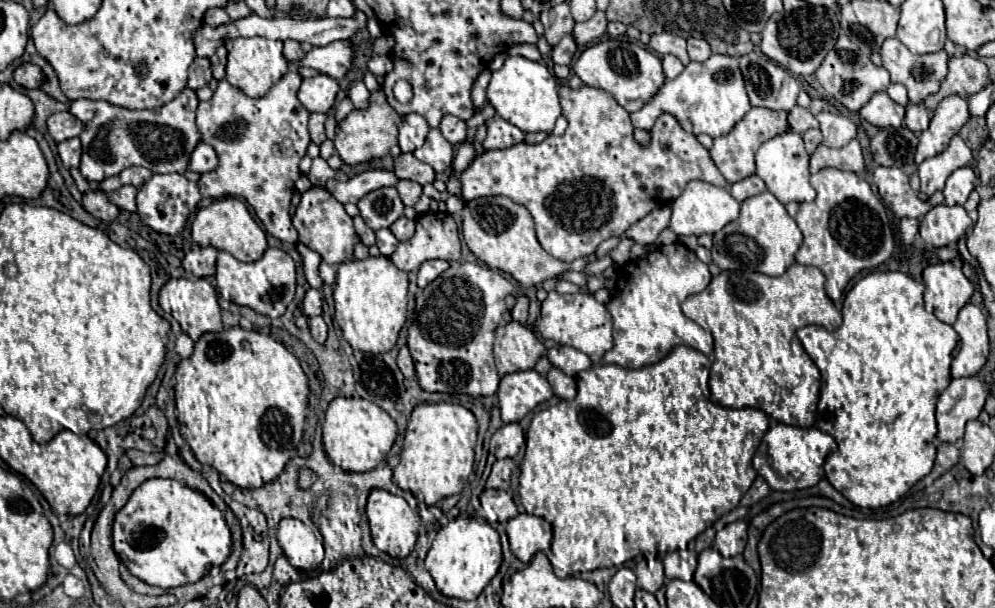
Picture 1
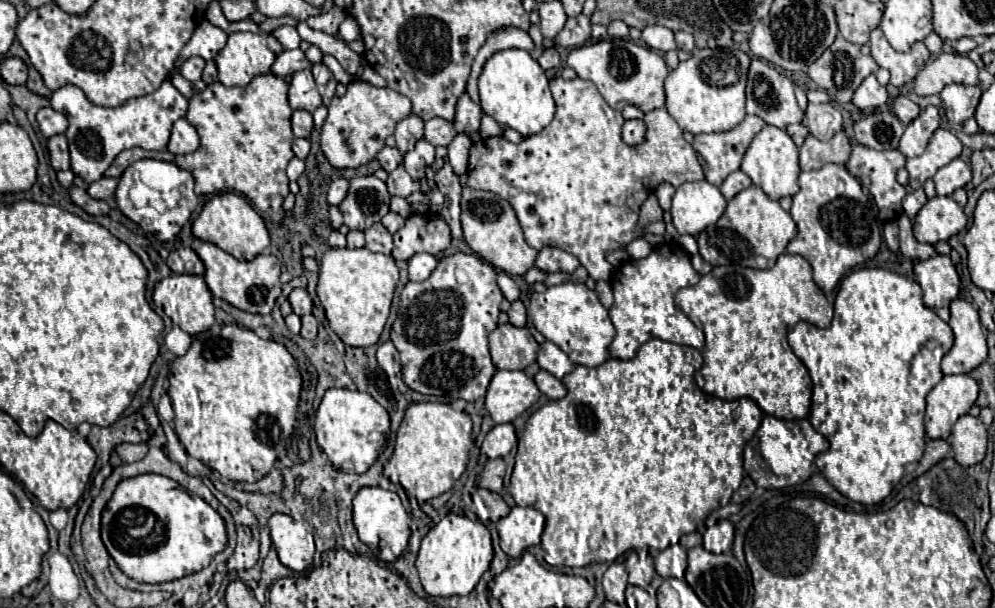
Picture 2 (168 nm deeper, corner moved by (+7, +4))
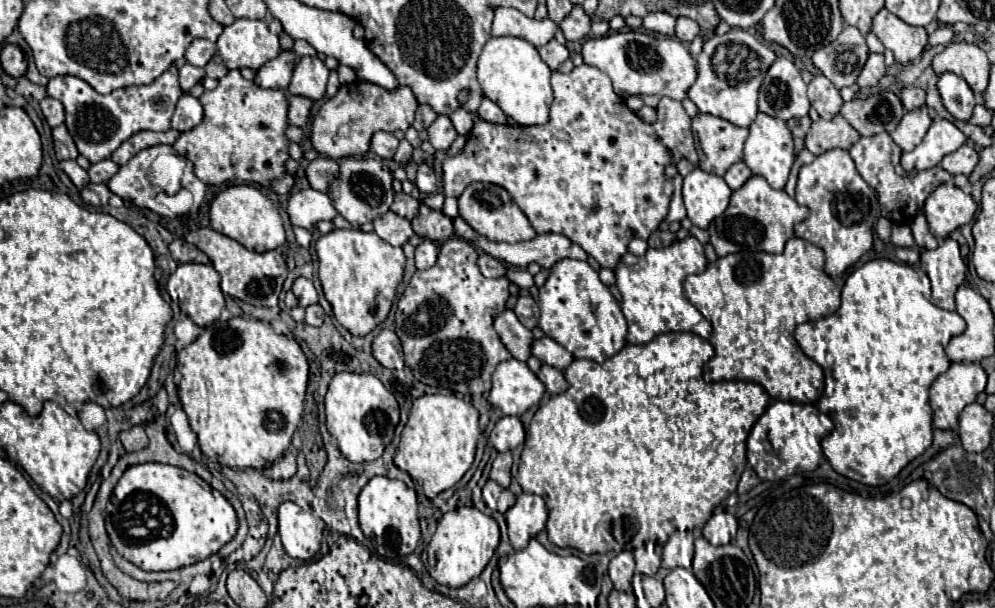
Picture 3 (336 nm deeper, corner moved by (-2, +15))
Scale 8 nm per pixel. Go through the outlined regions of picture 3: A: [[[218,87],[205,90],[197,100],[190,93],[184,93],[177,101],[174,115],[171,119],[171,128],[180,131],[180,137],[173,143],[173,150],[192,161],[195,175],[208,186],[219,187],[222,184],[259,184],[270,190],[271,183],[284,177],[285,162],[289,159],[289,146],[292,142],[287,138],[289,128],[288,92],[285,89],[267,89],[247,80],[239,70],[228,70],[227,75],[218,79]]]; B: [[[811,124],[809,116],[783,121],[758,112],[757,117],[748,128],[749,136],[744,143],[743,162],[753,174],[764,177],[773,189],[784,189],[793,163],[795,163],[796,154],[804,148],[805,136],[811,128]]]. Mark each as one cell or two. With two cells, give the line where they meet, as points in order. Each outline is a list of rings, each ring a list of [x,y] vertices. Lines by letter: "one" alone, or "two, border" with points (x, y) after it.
A: two, border (199, 100), (203, 112), (200, 123), (180, 133)
B: two, border (786, 121), (786, 125), (792, 135), (794, 151), (796, 153)

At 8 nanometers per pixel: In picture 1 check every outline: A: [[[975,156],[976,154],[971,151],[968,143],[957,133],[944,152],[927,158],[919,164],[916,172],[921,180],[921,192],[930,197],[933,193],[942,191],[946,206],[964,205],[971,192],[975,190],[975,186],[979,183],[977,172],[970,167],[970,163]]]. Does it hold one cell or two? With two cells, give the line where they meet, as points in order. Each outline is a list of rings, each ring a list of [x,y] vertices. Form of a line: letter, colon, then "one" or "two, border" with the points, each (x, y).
A: two, border (969, 165), (959, 167), (946, 180), (942, 190)

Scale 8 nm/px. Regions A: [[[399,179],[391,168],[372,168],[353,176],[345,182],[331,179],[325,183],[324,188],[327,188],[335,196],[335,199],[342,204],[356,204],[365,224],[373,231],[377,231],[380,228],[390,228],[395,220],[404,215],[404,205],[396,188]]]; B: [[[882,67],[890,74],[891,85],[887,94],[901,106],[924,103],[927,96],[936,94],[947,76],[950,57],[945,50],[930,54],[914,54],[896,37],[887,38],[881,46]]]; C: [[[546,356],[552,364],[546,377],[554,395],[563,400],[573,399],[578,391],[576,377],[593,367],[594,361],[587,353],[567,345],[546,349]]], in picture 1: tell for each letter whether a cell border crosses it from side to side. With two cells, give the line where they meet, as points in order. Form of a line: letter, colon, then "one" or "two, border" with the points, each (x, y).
A: two, border (395, 187), (385, 186), (373, 189), (356, 205)
B: two, border (891, 83), (900, 83), (906, 90), (910, 102)
C: two, border (552, 367), (556, 366), (568, 375), (575, 377)

